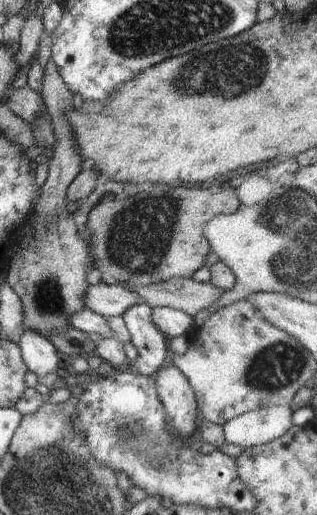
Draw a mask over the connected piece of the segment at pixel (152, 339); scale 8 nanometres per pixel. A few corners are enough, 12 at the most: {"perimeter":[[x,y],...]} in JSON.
{"perimeter":[[145,303],[122,317],[139,357],[126,371],[151,378],[169,363],[168,339]]}

